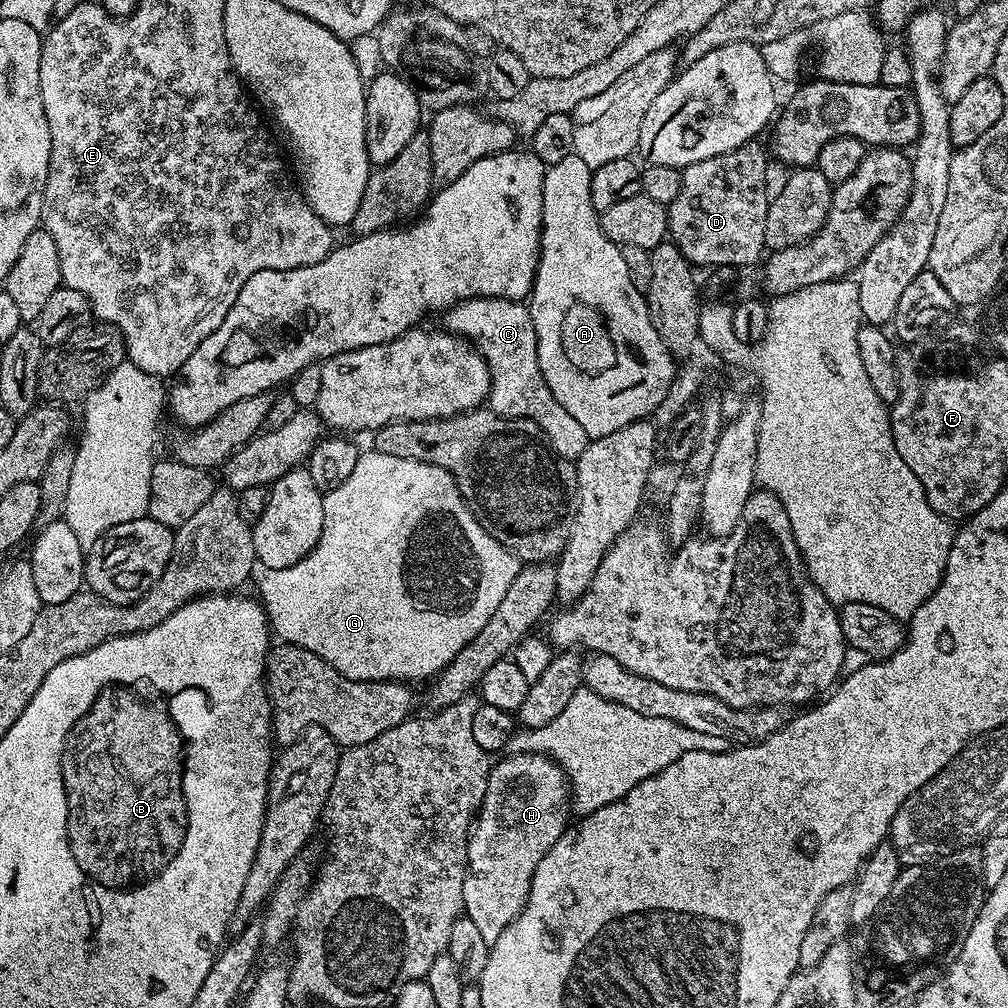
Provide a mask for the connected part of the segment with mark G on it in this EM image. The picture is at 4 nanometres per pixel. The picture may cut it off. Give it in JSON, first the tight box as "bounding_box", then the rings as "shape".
{"bounding_box":[255,450,518,682],"shape":[[[375,450],[365,451],[360,457],[354,474],[346,482],[335,485],[326,496],[326,518],[328,525],[325,536],[303,560],[290,564],[287,568],[269,568],[255,573],[256,588],[259,595],[274,615],[274,626],[284,642],[292,646],[309,648],[312,652],[331,660],[338,669],[352,680],[402,680],[417,682],[427,676],[435,677],[444,671],[447,664],[463,650],[472,639],[488,625],[488,619],[498,610],[502,598],[510,590],[518,571],[518,560],[507,543],[495,540],[491,531],[480,525],[478,517],[472,513],[470,505],[460,493],[461,485],[449,469],[434,466],[425,460],[411,460]]]}

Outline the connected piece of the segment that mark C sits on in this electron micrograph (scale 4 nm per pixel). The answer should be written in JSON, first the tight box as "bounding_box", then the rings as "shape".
{"bounding_box":[443,296,590,458],"shape":[[[476,296],[473,300],[461,300],[459,304],[453,304],[443,316],[443,327],[447,331],[486,353],[494,377],[490,393],[492,411],[499,416],[524,416],[527,420],[538,422],[548,433],[556,452],[569,458],[581,456],[590,443],[590,433],[558,403],[544,381],[538,329],[529,305],[501,296]]]}

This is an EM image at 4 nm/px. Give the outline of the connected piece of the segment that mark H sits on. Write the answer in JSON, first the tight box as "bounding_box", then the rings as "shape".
{"bounding_box":[470,750,574,930],"shape":[[[521,750],[517,756],[505,755],[505,760],[497,759],[492,765],[492,773],[490,774],[490,782],[488,783],[488,793],[484,799],[484,807],[480,809],[474,831],[470,837],[471,843],[474,845],[474,880],[476,876],[476,900],[480,903],[480,912],[496,927],[496,930],[503,930],[508,925],[515,922],[528,905],[529,896],[533,887],[533,880],[536,872],[539,870],[539,864],[543,862],[543,858],[555,846],[555,843],[562,839],[565,835],[564,827],[568,824],[568,799],[574,795],[573,789],[570,787],[570,777],[567,771],[552,757],[544,755],[543,752],[530,752]]]}

